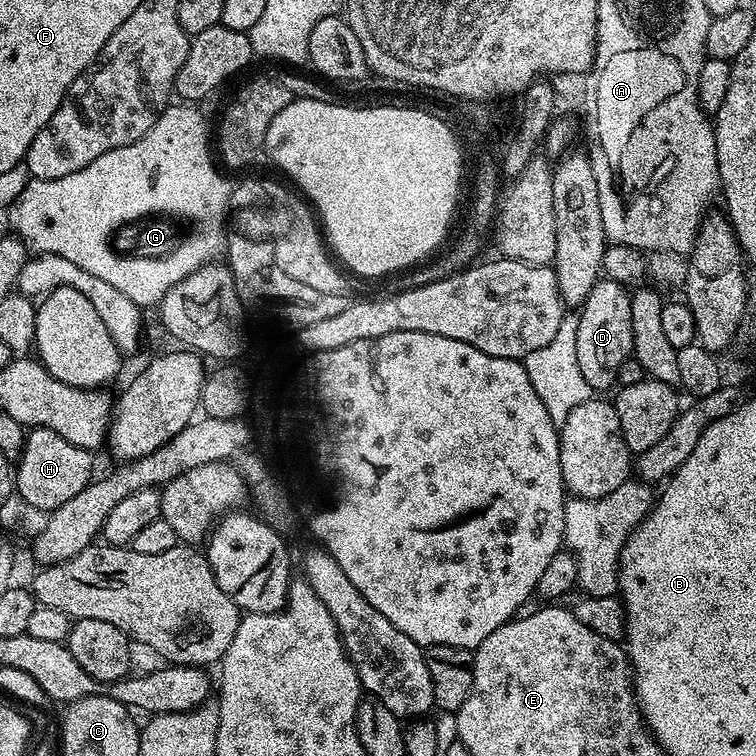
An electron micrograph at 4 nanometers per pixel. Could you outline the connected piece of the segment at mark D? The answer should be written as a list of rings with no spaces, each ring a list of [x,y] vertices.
[[[601,278],[590,290],[585,298],[582,307],[576,316],[578,322],[578,367],[582,370],[582,378],[593,390],[608,388],[615,380],[618,380],[618,373],[623,369],[624,364],[632,356],[634,346],[633,327],[631,326],[631,295],[625,285],[619,284],[617,280]]]

